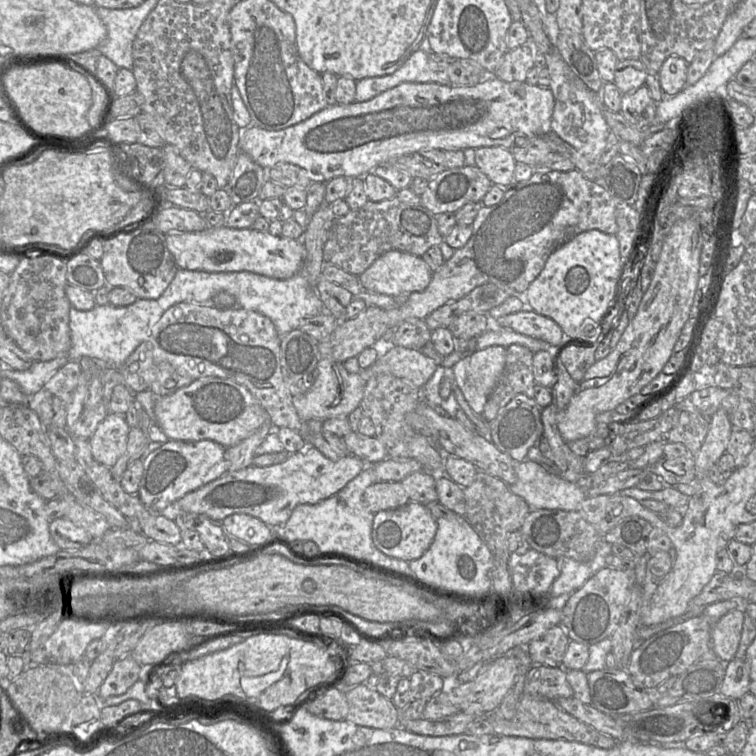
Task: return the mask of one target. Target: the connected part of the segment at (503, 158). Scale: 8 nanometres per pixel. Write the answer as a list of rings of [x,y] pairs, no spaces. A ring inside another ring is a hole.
[[[501,146],[475,149],[475,166],[491,180],[493,185],[507,188],[513,183],[520,183],[514,180],[516,164],[511,151]]]

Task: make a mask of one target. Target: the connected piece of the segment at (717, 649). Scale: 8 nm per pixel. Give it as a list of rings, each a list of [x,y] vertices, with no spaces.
[[[734,609],[720,618],[711,629],[711,647],[719,660],[731,662],[738,650],[744,624],[744,613]]]

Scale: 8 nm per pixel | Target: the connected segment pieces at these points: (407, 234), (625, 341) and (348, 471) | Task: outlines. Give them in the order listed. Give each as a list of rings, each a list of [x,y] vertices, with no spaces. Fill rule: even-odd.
[[[398,198],[380,202],[368,201],[356,210],[333,220],[323,247],[325,265],[334,265],[359,276],[382,254],[398,250],[421,257],[430,248],[444,242],[437,225],[437,216],[422,204],[408,204]]]
[[[676,222],[663,242],[650,285],[638,310],[621,335],[614,350],[596,361],[577,384],[568,405],[557,412],[557,425],[562,438],[571,442],[596,432],[599,413],[613,410],[662,372],[673,355],[681,331],[690,319],[690,311],[699,281],[703,236],[698,222]]]
[[[308,446],[279,464],[264,467],[251,465],[241,470],[227,471],[218,479],[177,500],[170,512],[172,515],[174,511],[203,514],[219,521],[232,514],[247,514],[274,528],[275,534],[282,534],[283,526],[297,505],[316,504],[335,495],[366,467],[367,464],[353,454],[332,461],[315,447]]]

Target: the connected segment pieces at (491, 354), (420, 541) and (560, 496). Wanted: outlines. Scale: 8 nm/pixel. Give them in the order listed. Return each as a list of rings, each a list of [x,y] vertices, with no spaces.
[[[490,346],[468,354],[452,367],[457,386],[479,416],[482,416],[487,399],[498,383],[505,363],[506,348]]]
[[[410,501],[404,506],[381,510],[374,514],[371,537],[384,554],[407,562],[420,558],[437,533],[437,521],[425,504]]]
[[[528,459],[515,461],[514,469],[517,481],[510,485],[510,490],[522,497],[530,510],[580,510],[581,503],[588,497],[588,489],[581,489],[576,483],[548,472]]]

